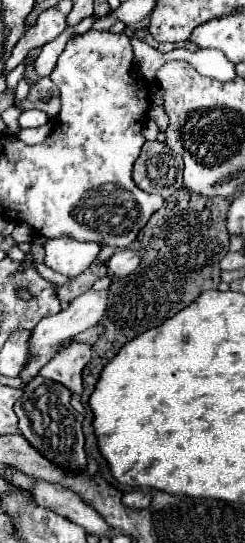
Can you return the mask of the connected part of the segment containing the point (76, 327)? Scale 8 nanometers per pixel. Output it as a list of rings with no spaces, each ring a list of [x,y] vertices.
[[[89,291],[85,295],[79,295],[65,311],[53,315],[53,317],[47,317],[43,319],[41,327],[35,329],[35,335],[31,335],[31,351],[33,351],[33,359],[29,361],[29,365],[21,371],[21,377],[23,381],[31,381],[33,375],[51,359],[55,357],[55,351],[57,351],[57,345],[61,345],[63,341],[71,339],[73,335],[79,335],[83,333],[85,329],[93,327],[99,323],[99,319],[103,317],[103,311],[105,311],[105,303],[107,303],[107,291]]]

